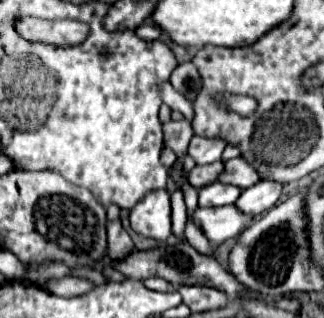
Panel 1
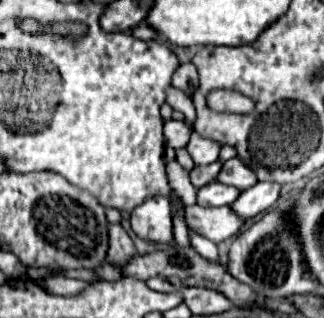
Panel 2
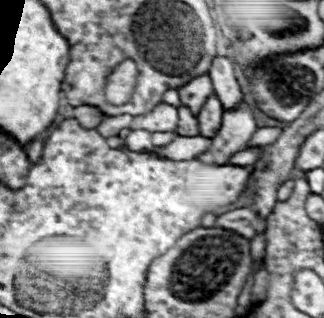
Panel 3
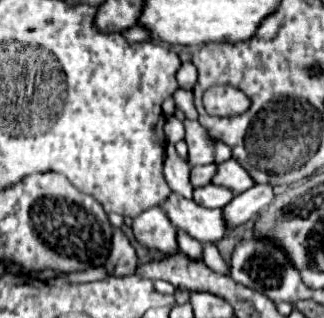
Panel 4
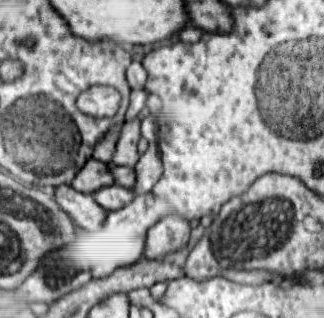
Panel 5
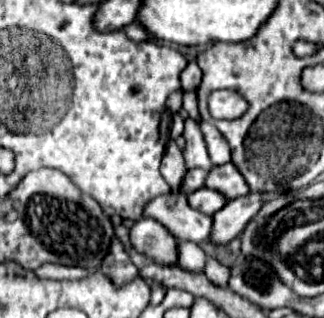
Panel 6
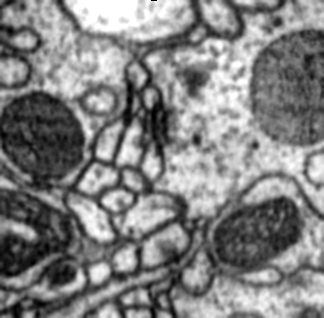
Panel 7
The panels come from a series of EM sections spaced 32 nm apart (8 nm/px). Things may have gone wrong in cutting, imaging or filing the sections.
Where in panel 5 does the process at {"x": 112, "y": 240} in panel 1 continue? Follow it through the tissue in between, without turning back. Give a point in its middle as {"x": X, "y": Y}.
{"x": 200, "y": 264}

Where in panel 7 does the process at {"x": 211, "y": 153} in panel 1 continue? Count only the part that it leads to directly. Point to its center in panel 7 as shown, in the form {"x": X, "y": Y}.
{"x": 128, "y": 154}

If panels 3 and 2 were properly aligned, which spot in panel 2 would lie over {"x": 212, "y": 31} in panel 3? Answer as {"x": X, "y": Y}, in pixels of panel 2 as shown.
{"x": 298, "y": 177}

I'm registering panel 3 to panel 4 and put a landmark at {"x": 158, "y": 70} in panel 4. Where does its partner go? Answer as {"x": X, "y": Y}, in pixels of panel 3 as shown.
{"x": 75, "y": 141}

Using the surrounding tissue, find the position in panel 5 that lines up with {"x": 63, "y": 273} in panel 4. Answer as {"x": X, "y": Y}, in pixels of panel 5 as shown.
{"x": 260, "y": 273}

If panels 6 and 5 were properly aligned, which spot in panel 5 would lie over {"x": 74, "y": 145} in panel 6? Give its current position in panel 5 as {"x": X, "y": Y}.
{"x": 250, "y": 149}

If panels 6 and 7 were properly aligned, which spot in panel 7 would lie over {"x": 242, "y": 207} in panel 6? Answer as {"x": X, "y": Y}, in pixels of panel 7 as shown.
{"x": 79, "y": 203}

